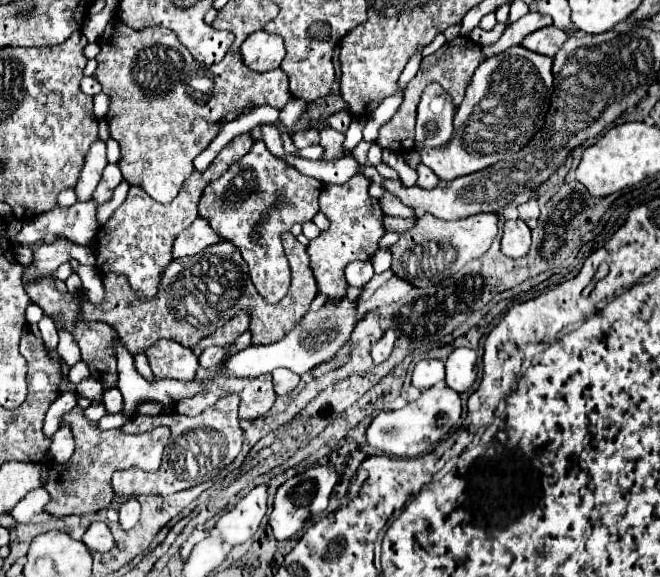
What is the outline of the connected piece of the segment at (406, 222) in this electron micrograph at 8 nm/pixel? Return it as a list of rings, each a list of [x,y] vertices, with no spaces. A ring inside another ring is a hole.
[[[385,215],[385,219],[383,219],[383,227],[385,227],[385,231],[405,233],[405,231],[409,231],[409,229],[415,225],[415,221],[417,221],[417,217],[403,219],[403,217],[389,217],[389,215]]]

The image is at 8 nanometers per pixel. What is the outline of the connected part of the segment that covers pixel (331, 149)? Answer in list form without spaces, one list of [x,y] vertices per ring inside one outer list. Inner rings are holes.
[[[325,127],[321,133],[321,147],[323,147],[323,161],[335,161],[335,159],[341,159],[343,157],[343,141],[345,141],[345,135],[335,131],[335,129],[329,129]]]

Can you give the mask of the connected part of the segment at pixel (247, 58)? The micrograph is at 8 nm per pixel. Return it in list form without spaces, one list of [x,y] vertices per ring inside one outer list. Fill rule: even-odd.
[[[255,31],[243,41],[241,55],[245,65],[253,71],[271,71],[281,65],[285,57],[285,45],[279,35]]]

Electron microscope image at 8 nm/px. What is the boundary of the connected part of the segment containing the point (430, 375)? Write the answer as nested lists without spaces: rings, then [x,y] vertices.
[[[425,359],[419,361],[413,369],[411,385],[417,389],[429,389],[437,383],[445,381],[445,365],[439,359]]]

